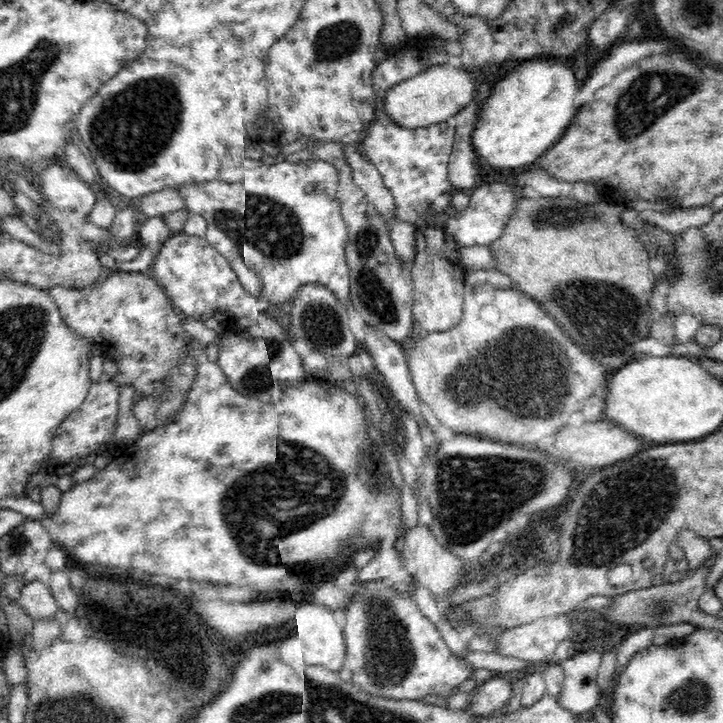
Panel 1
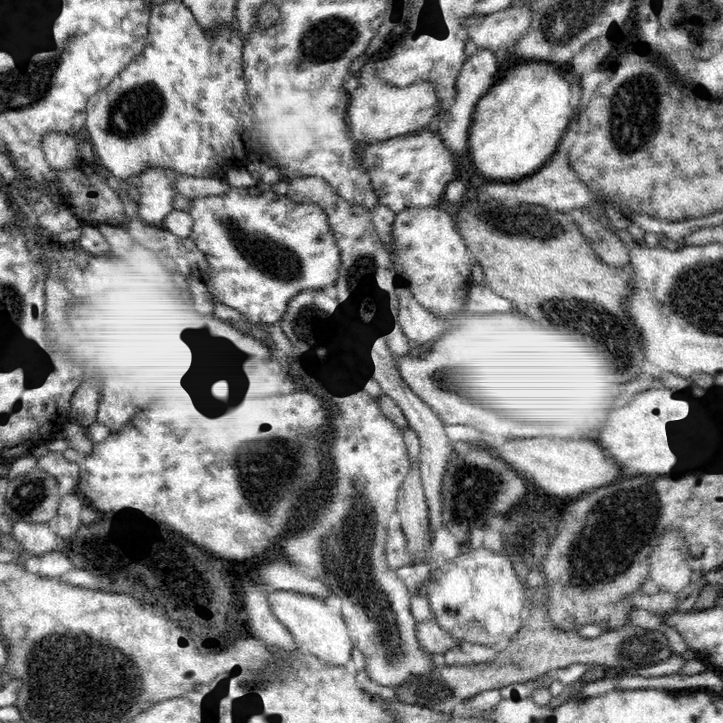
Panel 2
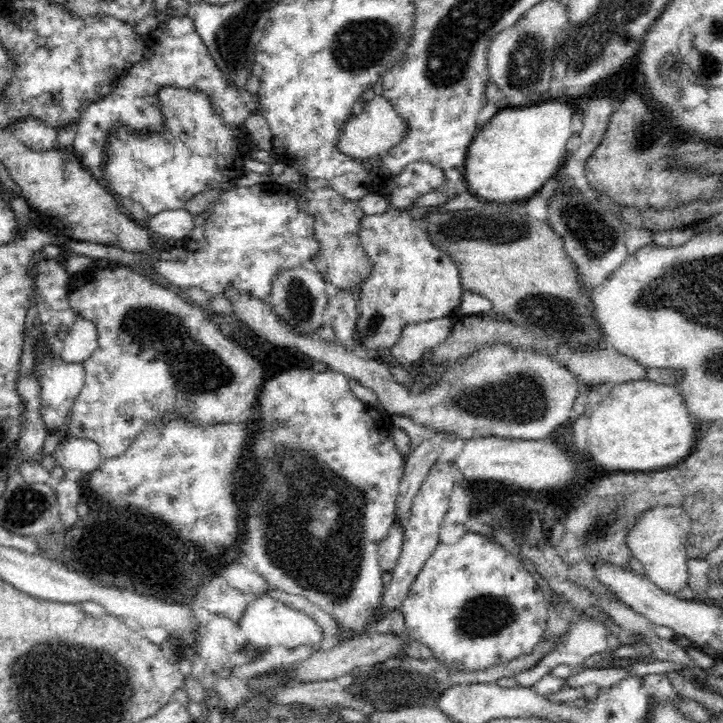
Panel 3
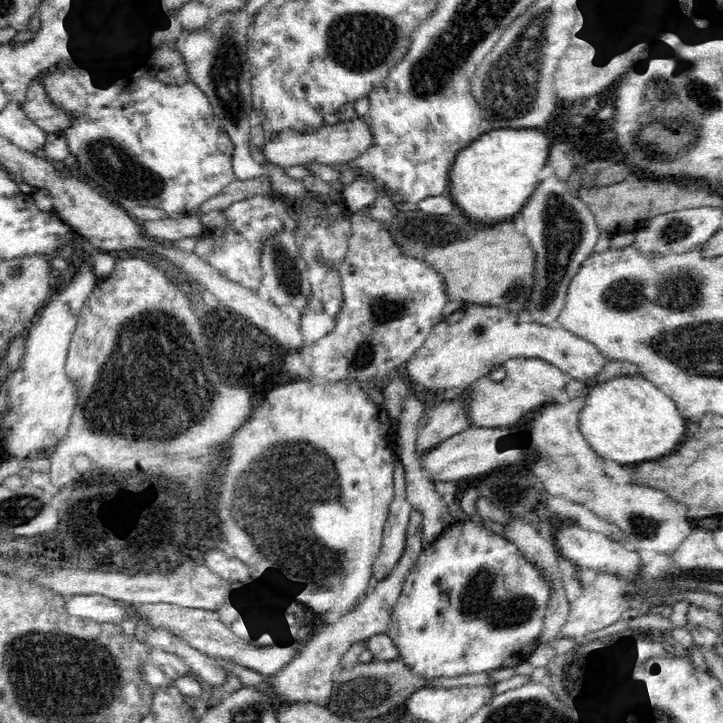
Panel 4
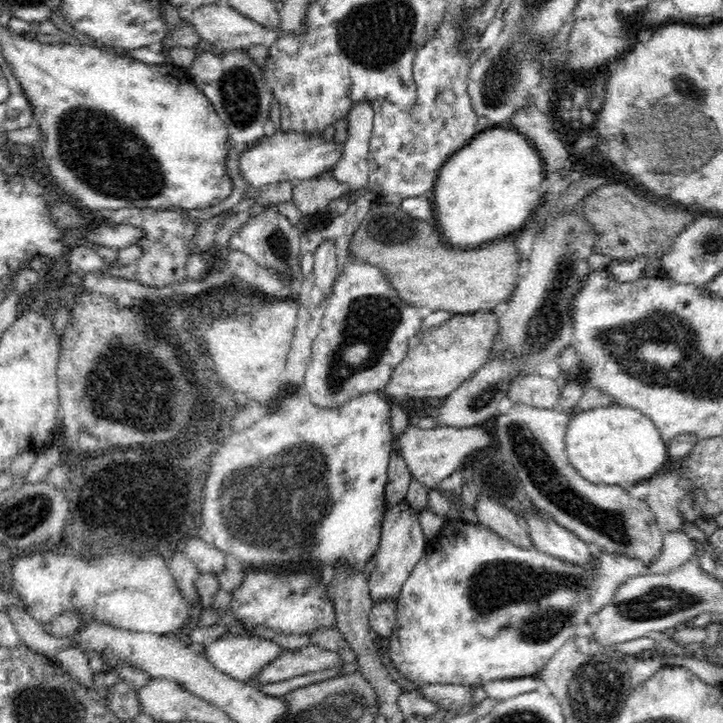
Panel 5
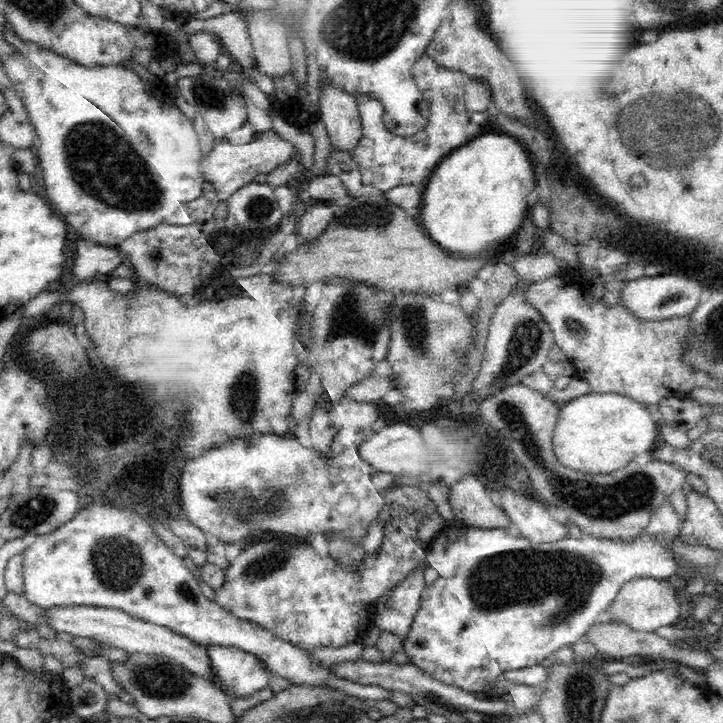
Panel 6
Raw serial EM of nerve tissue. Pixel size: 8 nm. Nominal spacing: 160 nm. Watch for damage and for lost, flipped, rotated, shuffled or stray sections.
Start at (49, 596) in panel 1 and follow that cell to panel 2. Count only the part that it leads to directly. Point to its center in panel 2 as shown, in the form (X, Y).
(37, 539)

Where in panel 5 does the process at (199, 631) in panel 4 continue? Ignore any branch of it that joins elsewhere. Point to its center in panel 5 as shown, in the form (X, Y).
(289, 664)

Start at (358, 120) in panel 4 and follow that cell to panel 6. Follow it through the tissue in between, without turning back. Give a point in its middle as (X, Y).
(229, 167)

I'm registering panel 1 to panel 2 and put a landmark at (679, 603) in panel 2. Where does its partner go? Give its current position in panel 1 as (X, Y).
(687, 568)

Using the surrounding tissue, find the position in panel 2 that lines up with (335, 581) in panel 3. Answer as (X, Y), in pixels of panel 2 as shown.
(348, 572)

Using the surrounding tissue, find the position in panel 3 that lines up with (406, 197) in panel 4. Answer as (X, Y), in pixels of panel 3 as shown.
(407, 194)

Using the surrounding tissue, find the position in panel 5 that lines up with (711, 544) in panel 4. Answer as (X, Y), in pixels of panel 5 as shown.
(706, 565)

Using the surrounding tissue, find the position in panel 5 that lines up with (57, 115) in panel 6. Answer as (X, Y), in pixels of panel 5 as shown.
(46, 102)

